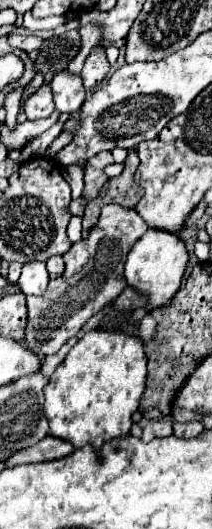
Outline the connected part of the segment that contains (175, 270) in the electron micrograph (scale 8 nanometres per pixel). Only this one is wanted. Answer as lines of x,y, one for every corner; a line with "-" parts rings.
149,229
131,249
125,261
125,281
129,287
133,287
139,295
147,297
147,313
159,307
169,307
171,299
181,287
181,277
187,263
187,249
179,235
171,235
167,231
155,231

